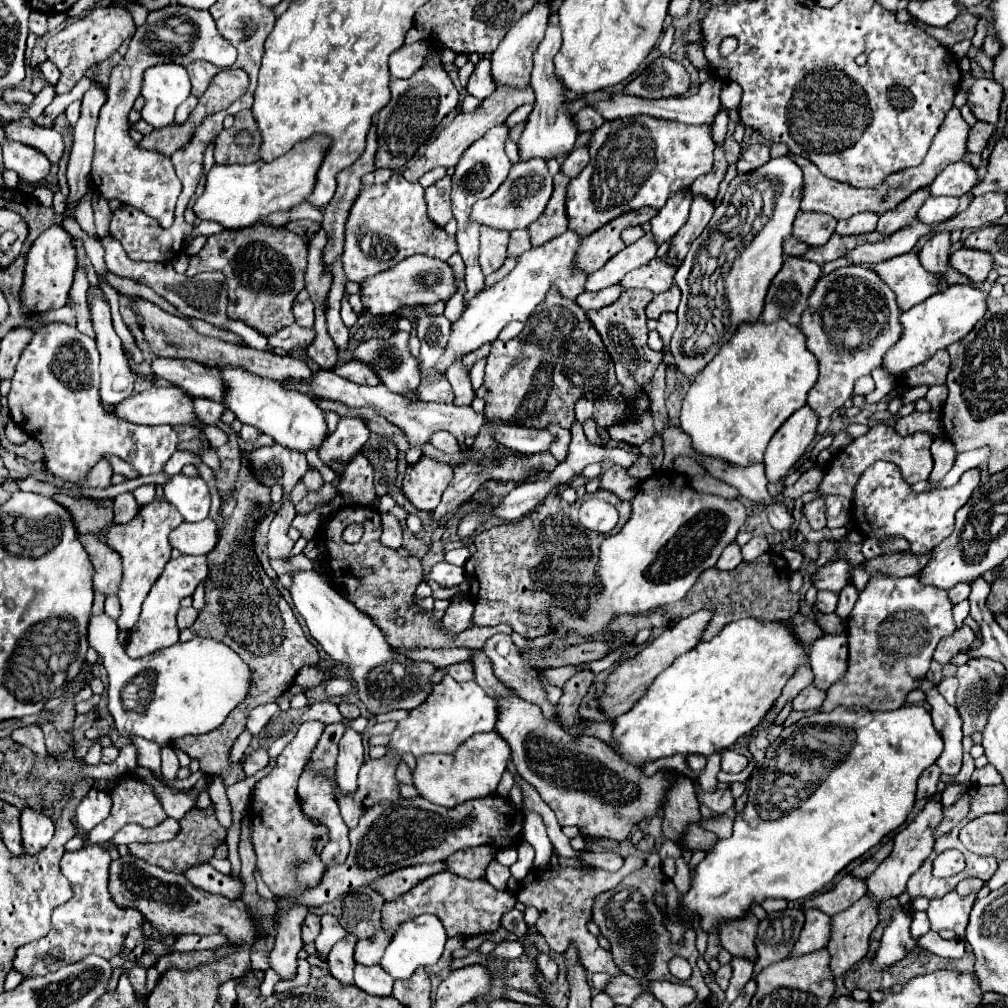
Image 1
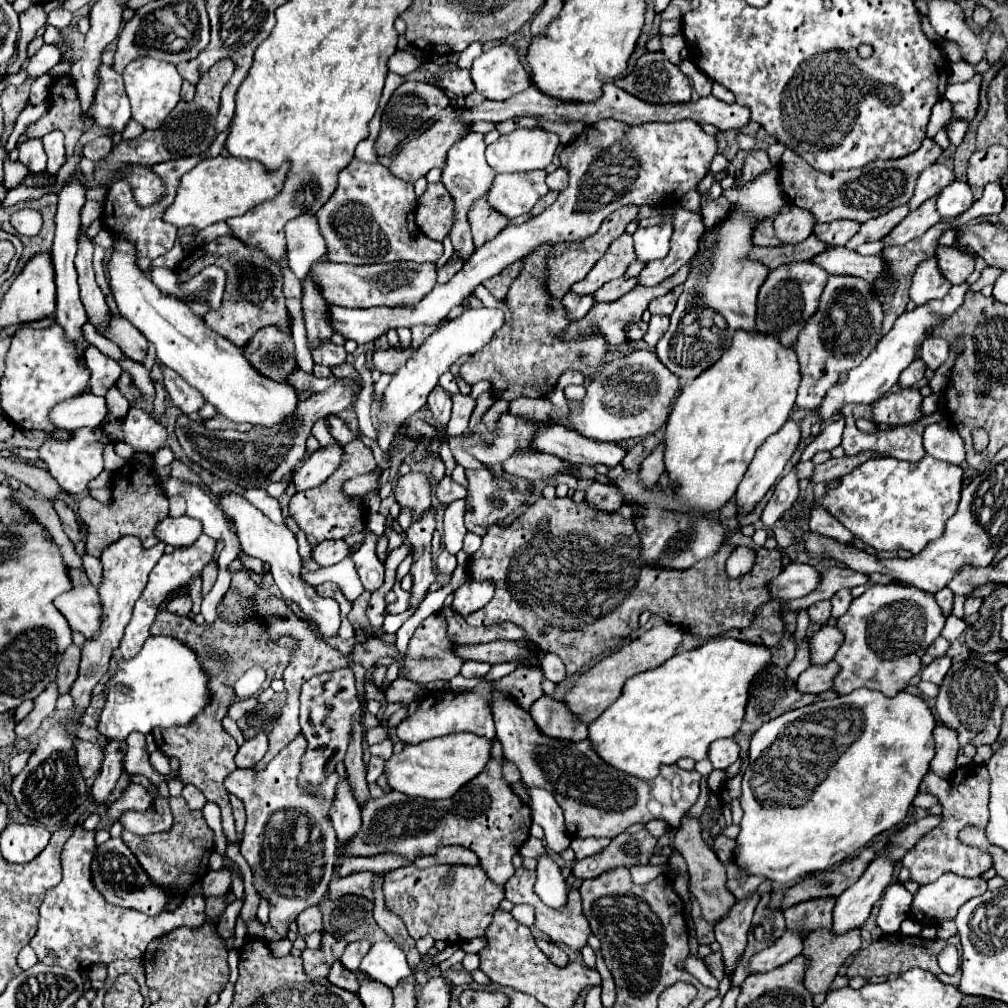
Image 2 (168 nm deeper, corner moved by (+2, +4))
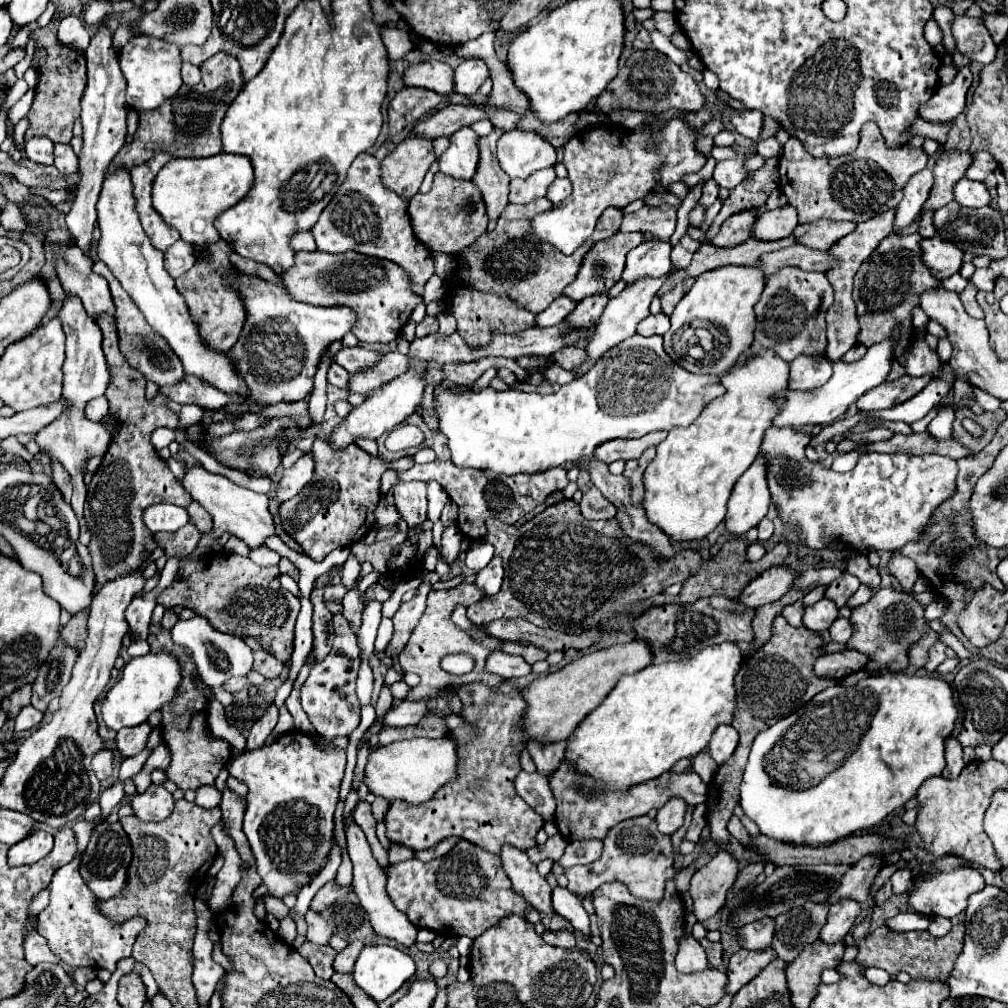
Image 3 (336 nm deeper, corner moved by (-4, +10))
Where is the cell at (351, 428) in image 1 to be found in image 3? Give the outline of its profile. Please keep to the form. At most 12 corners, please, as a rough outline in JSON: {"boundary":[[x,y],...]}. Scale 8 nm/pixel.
{"boundary":[[313,454],[283,472],[277,498],[299,494],[313,480]]}

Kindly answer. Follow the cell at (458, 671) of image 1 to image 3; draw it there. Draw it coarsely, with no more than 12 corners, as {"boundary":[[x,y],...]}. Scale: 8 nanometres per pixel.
{"boundary":[[493,652],[487,672],[501,678],[521,678],[531,666],[519,656]]}

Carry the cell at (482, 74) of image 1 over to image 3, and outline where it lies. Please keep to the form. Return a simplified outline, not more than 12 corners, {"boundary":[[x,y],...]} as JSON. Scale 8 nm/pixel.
{"boundary":[[427,60],[405,72],[405,86],[455,90],[455,70]]}

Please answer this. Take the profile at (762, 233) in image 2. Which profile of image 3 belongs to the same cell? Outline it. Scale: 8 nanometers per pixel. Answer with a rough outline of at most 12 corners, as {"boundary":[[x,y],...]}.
{"boundary":[[757,208],[729,216],[711,242],[721,248],[753,236]]}

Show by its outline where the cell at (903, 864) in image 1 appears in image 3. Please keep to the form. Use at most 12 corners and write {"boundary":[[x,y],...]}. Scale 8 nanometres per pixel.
{"boundary":[[859,902],[831,904],[823,942],[843,940],[861,914]]}

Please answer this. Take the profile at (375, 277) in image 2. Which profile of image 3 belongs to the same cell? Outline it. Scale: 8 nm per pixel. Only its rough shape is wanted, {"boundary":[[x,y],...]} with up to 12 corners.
{"boundary":[[297,252],[287,294],[359,314],[361,342],[393,342],[423,298],[391,260]]}

